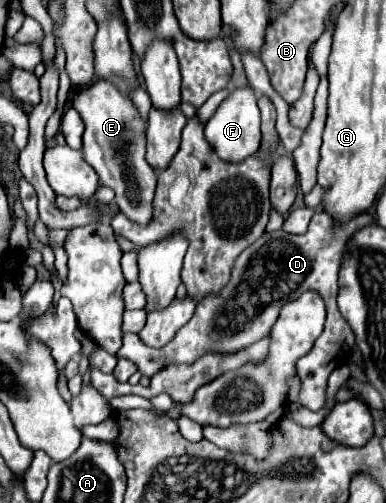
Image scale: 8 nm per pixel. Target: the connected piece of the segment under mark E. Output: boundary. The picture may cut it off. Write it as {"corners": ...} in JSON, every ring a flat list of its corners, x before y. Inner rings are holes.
{"corners":[[94,82,84,92,74,92,72,106,78,108,86,130,82,154,96,170,100,182,116,192,116,204,136,224,148,224,152,218,152,198,156,188,156,174,146,162,146,124,138,116,136,106,126,100,112,84]]}

